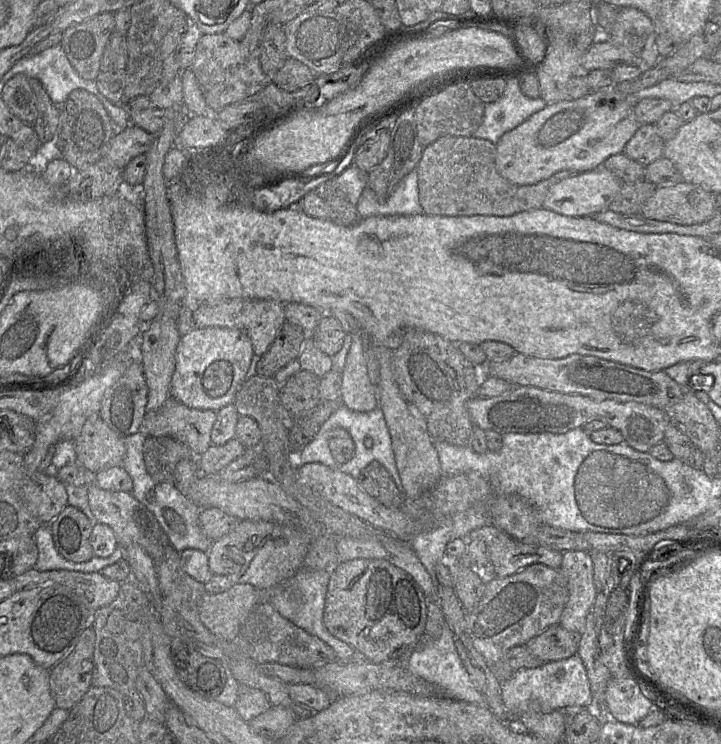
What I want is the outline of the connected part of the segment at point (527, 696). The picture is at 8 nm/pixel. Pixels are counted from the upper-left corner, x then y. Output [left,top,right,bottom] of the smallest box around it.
[500,654,610,728]

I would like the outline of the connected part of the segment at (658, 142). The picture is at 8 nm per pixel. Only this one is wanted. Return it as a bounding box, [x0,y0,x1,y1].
[624,124,665,166]

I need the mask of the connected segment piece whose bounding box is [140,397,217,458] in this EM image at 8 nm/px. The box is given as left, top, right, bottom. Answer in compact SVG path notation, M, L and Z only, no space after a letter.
M172 397L157 410L147 411L141 427L147 437L171 437L187 445L195 458L208 450L217 412L189 408Z

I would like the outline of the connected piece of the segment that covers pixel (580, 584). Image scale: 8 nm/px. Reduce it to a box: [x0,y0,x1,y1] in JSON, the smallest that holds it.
[558,551,597,635]

